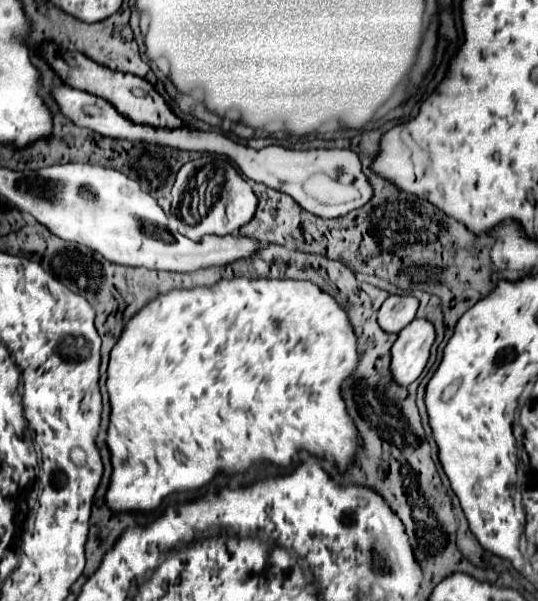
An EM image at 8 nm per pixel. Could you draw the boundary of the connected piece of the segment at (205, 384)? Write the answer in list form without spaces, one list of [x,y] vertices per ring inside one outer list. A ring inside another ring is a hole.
[[[233,277],[221,279],[213,287],[195,287],[195,289],[173,289],[169,293],[157,295],[153,301],[143,305],[123,327],[119,341],[111,349],[109,369],[107,369],[107,391],[111,399],[111,421],[107,427],[107,445],[111,451],[111,481],[105,493],[105,507],[117,513],[153,513],[167,495],[171,493],[187,493],[209,485],[217,475],[235,475],[245,473],[259,461],[289,467],[293,457],[300,450],[307,449],[317,459],[329,461],[339,473],[345,473],[349,465],[355,463],[359,449],[363,447],[361,433],[355,427],[353,417],[347,411],[347,403],[343,399],[343,383],[355,377],[359,367],[359,347],[357,337],[351,327],[347,311],[325,291],[321,291],[315,283],[295,281],[295,279],[247,279]]]

